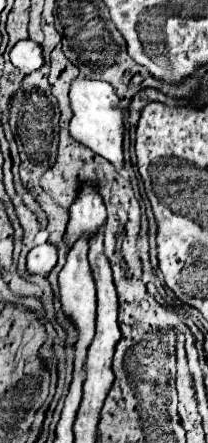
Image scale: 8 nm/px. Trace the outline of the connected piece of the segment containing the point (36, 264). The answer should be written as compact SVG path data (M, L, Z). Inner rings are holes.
M49 241L43 243L43 245L37 245L27 255L29 273L49 275L55 265L57 265L57 247L53 243L49 243Z

